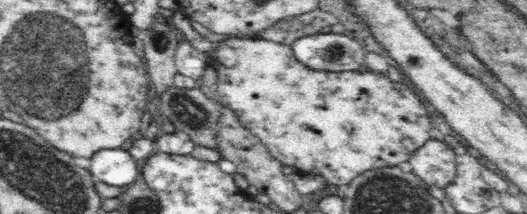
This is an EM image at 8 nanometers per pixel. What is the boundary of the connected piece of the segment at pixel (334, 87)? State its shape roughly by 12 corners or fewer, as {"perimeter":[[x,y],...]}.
{"perimeter":[[214,43],[222,109],[298,173],[408,167],[434,113],[410,81]]}

